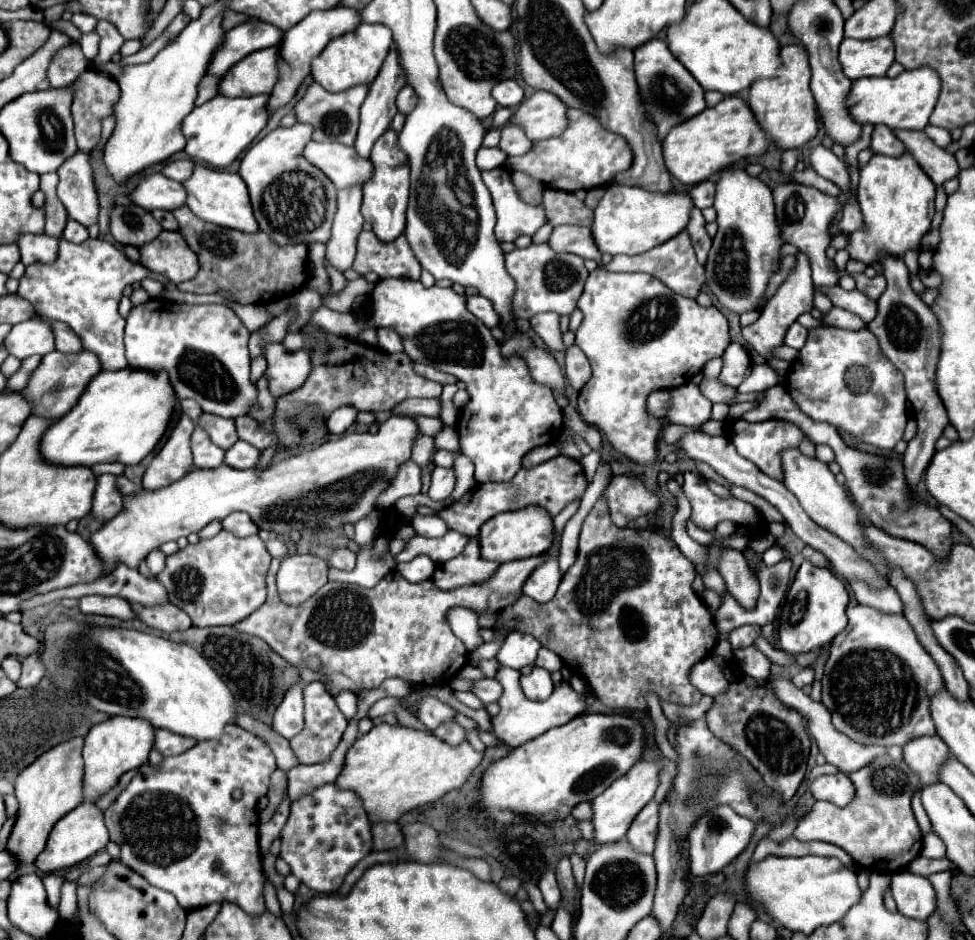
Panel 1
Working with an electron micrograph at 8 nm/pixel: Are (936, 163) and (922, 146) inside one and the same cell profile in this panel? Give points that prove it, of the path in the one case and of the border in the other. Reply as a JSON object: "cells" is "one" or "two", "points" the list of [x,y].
{"cells":"one","points":[[934,152]]}

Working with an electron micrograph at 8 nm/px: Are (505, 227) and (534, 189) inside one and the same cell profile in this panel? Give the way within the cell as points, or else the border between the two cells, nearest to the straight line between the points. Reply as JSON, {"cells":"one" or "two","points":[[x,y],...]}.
{"cells":"two","points":[[511,173],[512,182],[514,183],[516,192],[519,193],[520,198],[524,199],[524,202],[527,202],[532,206],[543,205]]}

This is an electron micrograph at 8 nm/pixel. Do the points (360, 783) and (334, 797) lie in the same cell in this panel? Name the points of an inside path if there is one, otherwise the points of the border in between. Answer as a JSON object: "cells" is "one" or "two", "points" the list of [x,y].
{"cells":"two","points":[[336,783],[341,789],[351,790],[358,794],[358,796],[362,799],[366,812],[368,812],[368,816],[370,817],[371,823],[373,823]]}

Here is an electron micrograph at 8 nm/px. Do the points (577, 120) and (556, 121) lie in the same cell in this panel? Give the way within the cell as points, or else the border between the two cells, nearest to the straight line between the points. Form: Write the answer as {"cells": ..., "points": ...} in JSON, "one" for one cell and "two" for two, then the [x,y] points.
{"cells":"two","points":[[533,142],[547,140],[548,138],[560,136],[560,134],[562,134],[562,132],[564,132],[564,130],[566,129],[566,112],[569,109]]}

